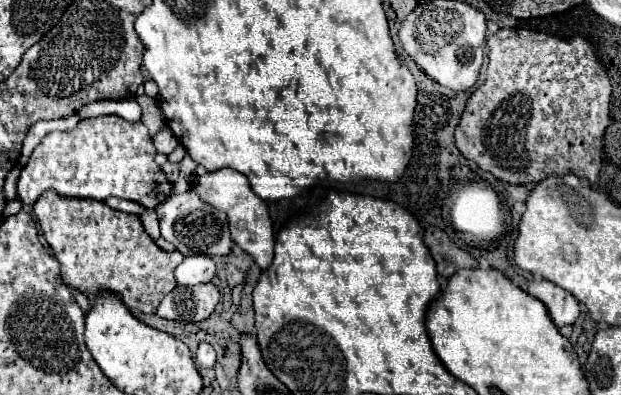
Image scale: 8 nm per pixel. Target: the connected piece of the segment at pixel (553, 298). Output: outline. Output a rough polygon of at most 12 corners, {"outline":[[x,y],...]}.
{"outline":[[532,281],[528,293],[546,303],[556,327],[580,315],[578,301],[556,283]]}

